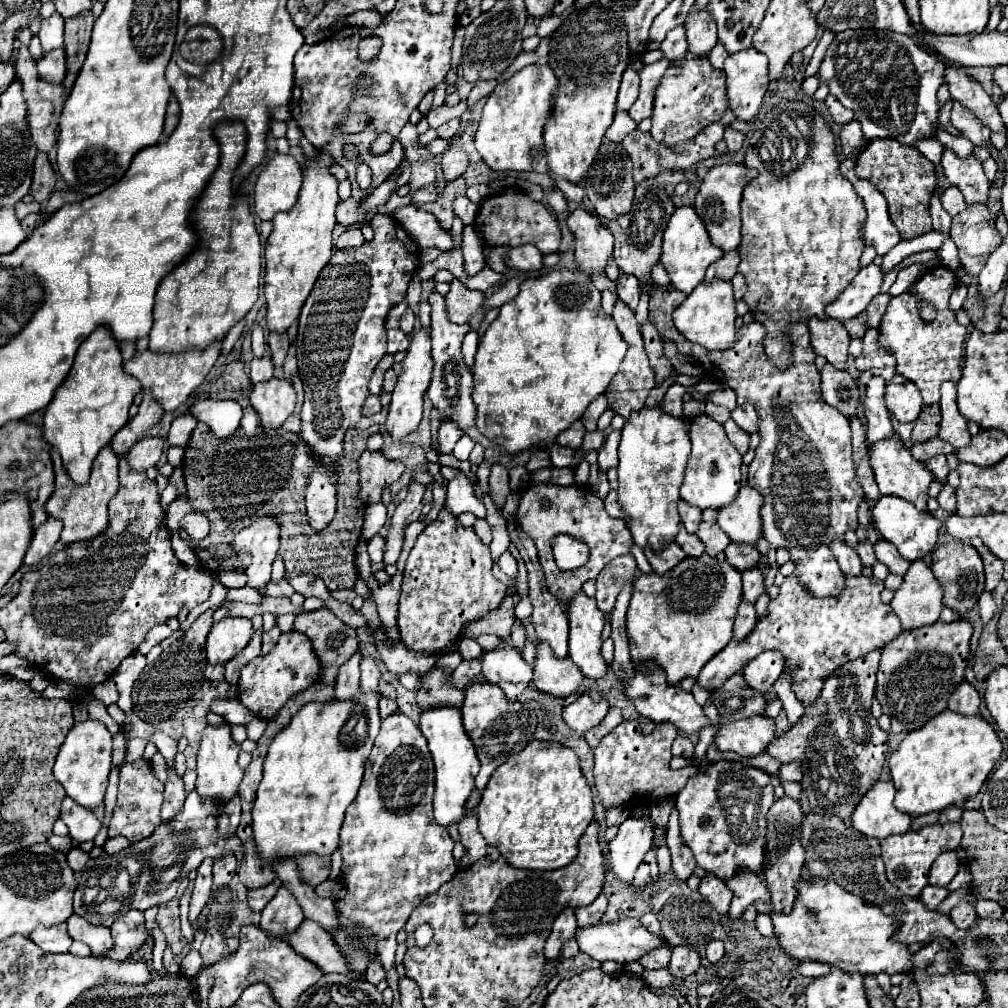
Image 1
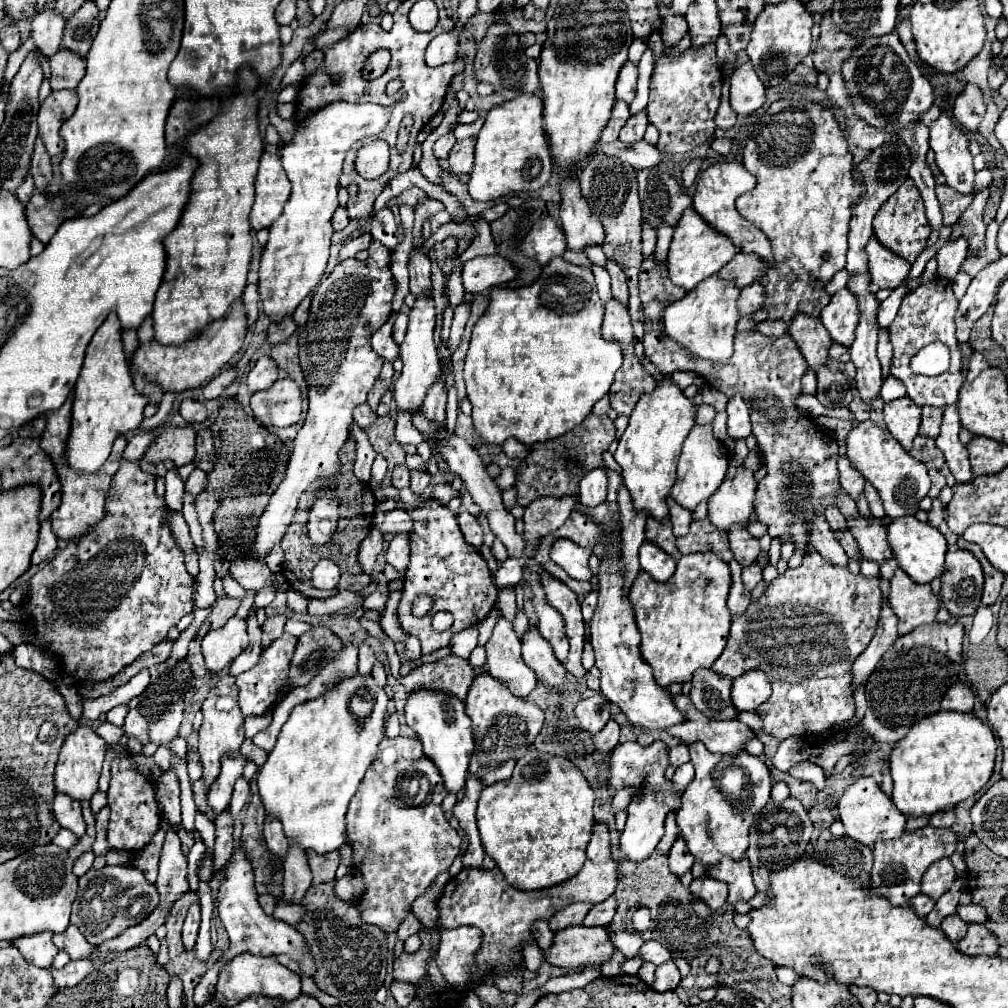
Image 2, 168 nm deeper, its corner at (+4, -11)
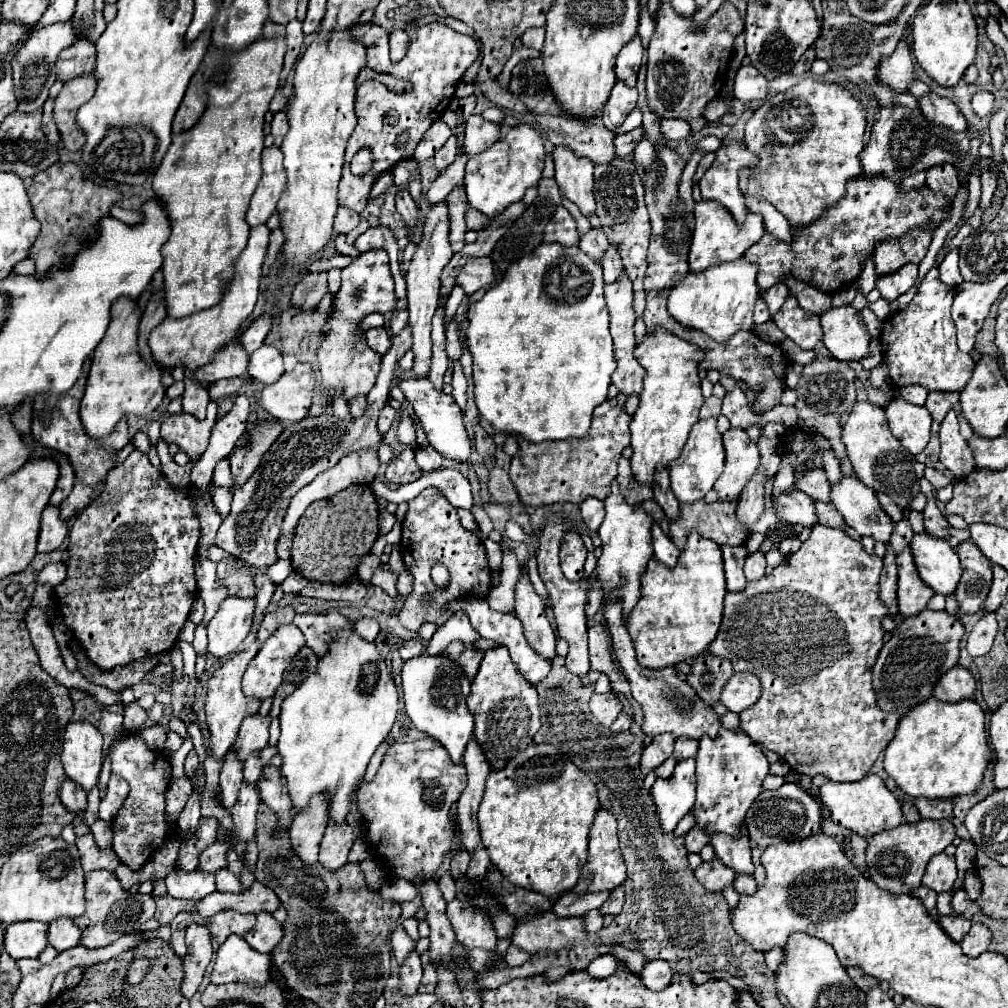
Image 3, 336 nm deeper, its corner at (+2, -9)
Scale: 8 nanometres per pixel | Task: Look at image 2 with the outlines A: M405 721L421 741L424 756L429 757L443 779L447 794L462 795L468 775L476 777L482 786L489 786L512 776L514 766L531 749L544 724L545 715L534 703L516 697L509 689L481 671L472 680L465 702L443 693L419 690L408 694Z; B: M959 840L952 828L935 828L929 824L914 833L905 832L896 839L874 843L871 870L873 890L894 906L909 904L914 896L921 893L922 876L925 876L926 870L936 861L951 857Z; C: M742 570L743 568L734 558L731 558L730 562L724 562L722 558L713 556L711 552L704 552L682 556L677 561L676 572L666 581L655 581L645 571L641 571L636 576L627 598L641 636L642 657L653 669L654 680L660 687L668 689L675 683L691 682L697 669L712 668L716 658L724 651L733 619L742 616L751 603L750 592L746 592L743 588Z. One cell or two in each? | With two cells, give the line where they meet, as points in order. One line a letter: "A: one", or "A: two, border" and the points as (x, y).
A: two, border (465, 702), (464, 712), (470, 720), (473, 737), (473, 750), (467, 768), (469, 774)
B: one
C: two, border (729, 562), (731, 585), (727, 594), (726, 606), (734, 618)

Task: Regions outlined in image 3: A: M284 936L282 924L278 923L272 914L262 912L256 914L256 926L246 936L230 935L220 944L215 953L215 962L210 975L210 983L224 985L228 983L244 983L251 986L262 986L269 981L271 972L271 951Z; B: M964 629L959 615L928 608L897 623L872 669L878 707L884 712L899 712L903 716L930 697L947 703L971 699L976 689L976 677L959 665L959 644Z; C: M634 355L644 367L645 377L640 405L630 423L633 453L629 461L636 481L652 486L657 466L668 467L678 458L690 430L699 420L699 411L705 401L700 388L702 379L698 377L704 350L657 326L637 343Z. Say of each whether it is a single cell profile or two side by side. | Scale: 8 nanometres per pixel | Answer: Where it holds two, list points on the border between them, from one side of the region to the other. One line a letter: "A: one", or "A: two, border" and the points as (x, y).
A: two, border (243, 936), (255, 950), (270, 954)
B: two, border (958, 664), (947, 670), (933, 685), (931, 691), (933, 696)
C: one

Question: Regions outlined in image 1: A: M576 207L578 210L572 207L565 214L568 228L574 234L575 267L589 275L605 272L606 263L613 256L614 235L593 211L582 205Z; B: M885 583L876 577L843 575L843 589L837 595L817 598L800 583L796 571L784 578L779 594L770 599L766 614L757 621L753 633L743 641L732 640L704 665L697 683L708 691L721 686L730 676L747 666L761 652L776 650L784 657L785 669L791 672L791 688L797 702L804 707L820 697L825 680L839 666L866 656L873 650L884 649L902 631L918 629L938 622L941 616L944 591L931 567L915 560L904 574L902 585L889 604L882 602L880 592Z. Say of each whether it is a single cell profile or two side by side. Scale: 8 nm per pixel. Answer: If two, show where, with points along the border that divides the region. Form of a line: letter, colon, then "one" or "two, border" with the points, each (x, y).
A: one
B: two, border (889, 603), (893, 613), (898, 618), (902, 630)

